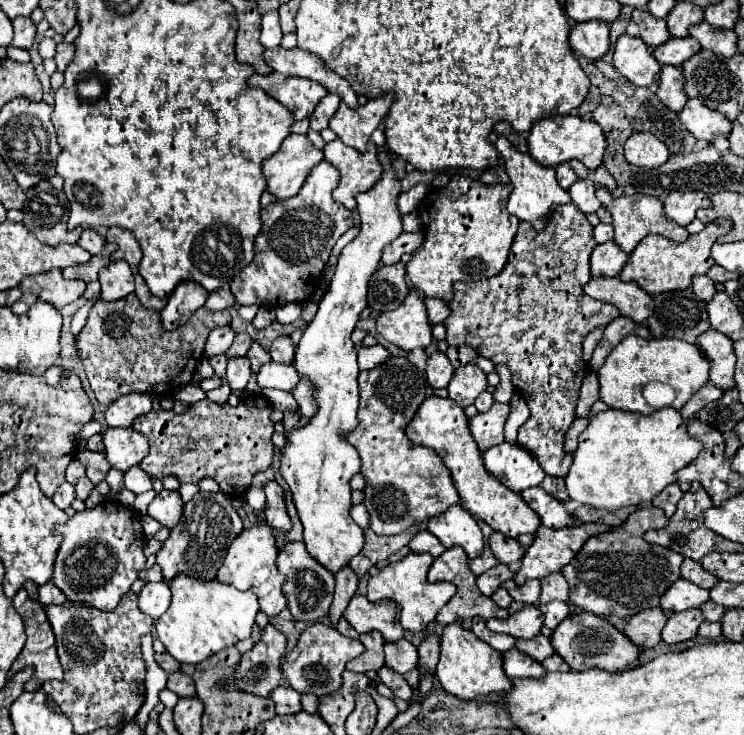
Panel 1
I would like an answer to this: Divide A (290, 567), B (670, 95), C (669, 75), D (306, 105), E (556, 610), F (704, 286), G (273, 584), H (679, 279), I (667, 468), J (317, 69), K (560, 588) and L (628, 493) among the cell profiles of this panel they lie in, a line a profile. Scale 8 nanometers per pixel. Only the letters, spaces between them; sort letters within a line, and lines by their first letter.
A
B C
D
E
F
G
H
I L
J
K

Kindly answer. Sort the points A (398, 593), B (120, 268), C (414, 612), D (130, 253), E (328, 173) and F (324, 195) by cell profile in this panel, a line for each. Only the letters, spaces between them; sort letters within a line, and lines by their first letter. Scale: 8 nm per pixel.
A C
B
D
E F

